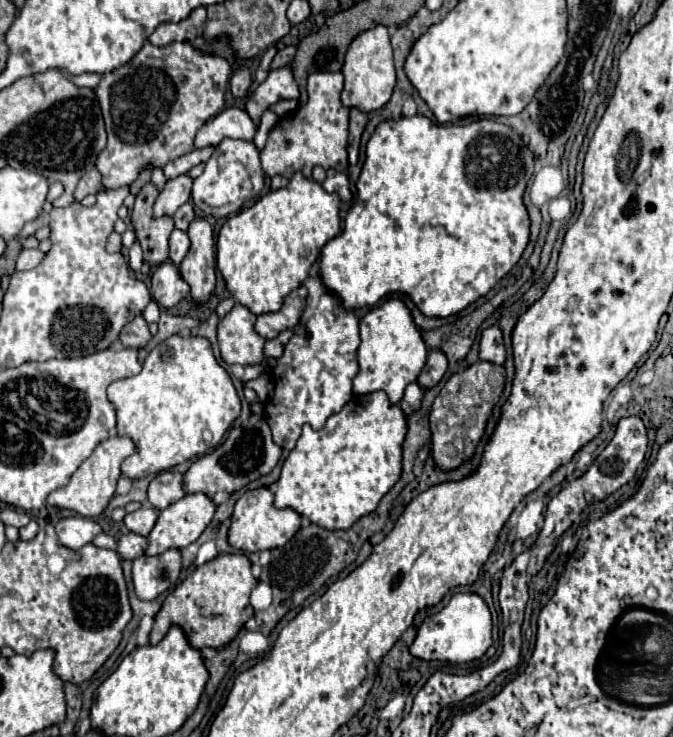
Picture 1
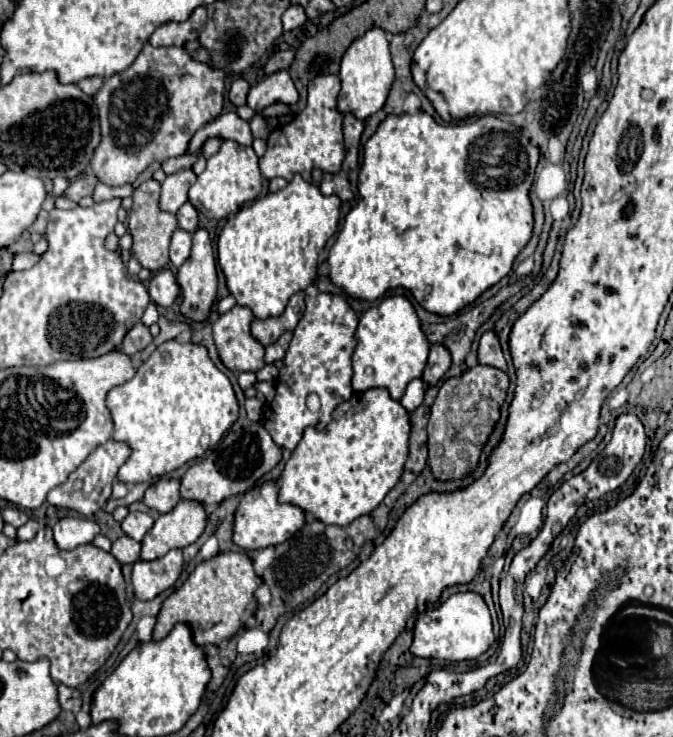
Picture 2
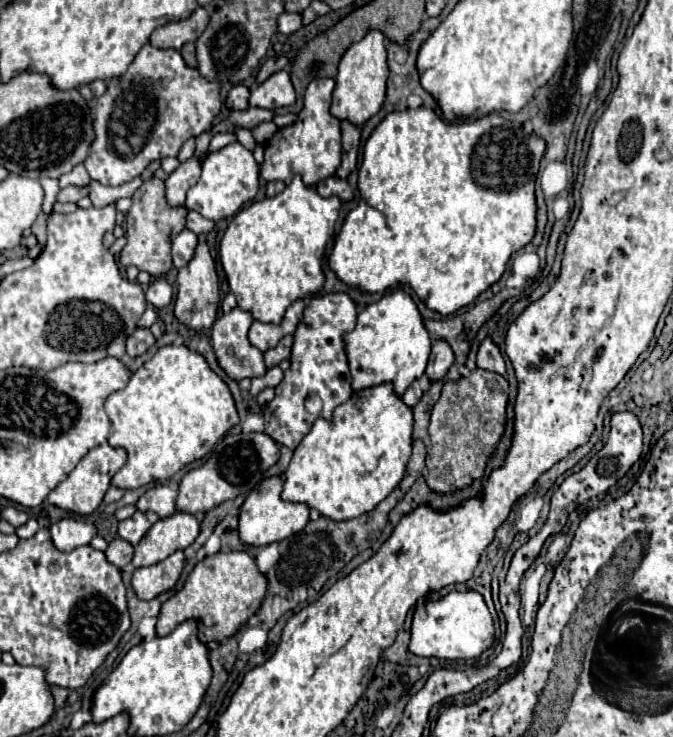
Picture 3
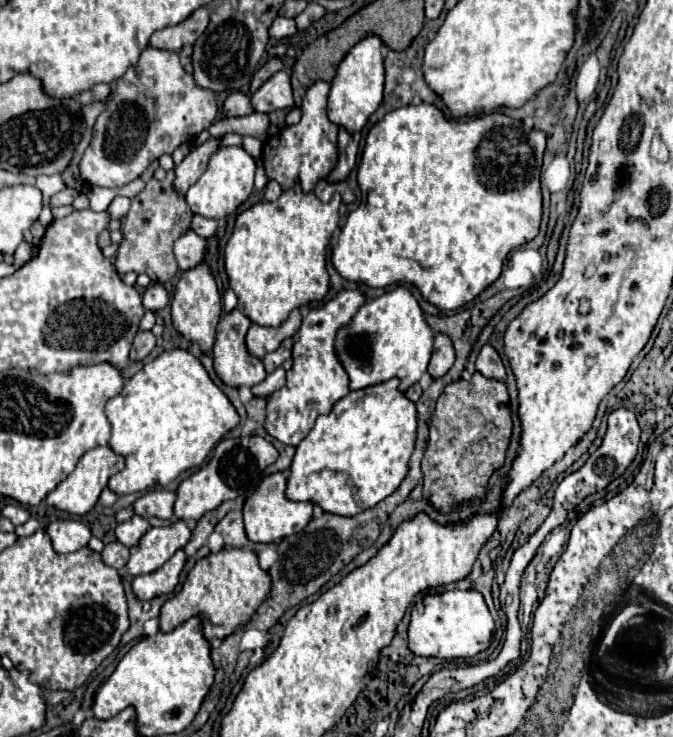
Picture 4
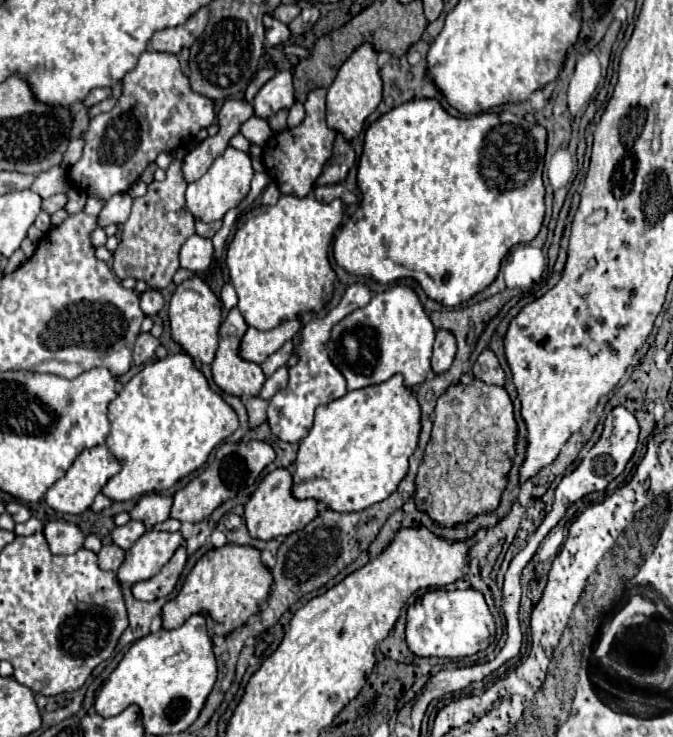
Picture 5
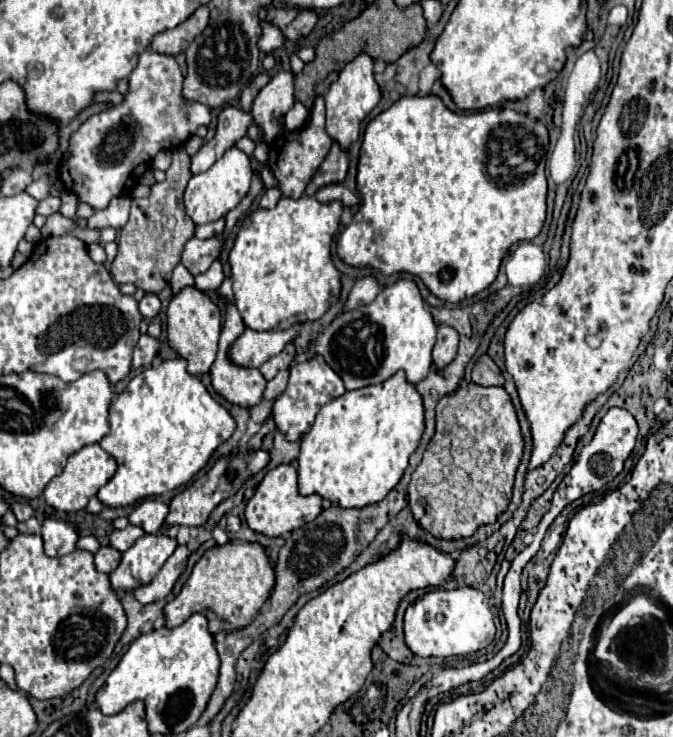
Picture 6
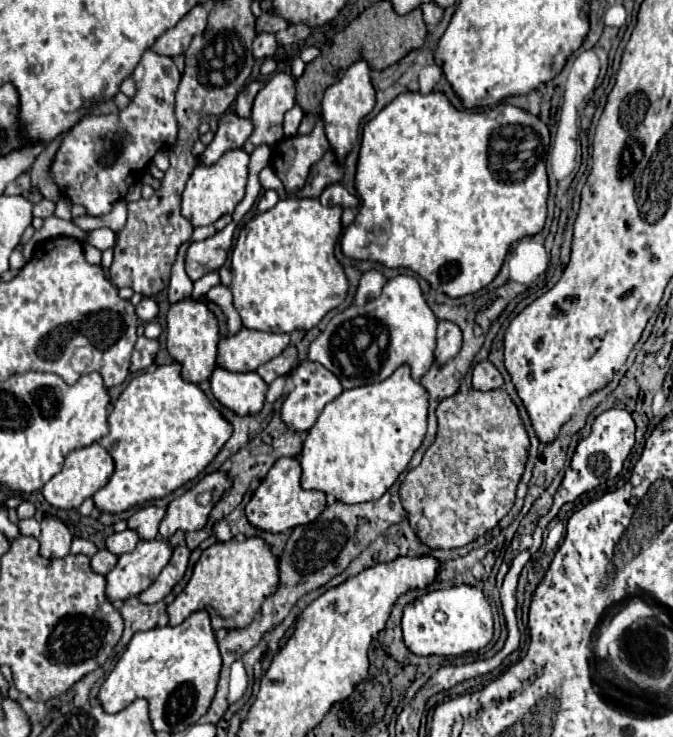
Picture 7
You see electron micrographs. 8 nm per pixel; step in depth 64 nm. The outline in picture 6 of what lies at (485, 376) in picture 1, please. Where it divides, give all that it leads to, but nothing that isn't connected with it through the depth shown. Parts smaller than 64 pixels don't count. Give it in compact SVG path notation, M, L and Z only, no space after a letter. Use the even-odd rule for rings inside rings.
M470 382L466 386L460 386L456 392L440 398L436 406L436 434L406 486L408 506L416 524L438 540L460 540L472 536L480 526L496 522L510 504L522 450L524 438L520 432L516 410L504 388L484 388Z

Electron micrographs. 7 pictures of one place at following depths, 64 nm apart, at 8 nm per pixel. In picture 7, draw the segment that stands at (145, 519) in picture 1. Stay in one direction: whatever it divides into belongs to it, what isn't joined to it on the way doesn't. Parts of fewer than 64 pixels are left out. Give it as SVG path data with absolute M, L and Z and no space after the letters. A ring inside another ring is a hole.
M124 530L118 534L112 534L106 538L106 550L110 550L112 554L120 556L124 552L132 552L132 548L138 544L138 534L134 530Z

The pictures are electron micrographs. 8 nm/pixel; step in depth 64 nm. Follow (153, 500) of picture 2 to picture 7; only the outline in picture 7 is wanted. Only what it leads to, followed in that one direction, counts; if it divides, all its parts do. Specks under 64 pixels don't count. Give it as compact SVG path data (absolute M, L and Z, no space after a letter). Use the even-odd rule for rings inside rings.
M144 506L134 516L128 518L128 528L132 528L140 540L154 540L158 536L158 524L166 510L158 506Z

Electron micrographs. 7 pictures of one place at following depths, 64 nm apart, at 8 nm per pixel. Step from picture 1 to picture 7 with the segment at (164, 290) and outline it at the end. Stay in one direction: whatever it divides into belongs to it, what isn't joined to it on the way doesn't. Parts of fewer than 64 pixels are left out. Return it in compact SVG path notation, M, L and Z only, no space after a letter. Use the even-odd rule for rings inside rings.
M142 298L142 302L136 306L136 316L142 322L152 322L158 314L158 304L152 298Z

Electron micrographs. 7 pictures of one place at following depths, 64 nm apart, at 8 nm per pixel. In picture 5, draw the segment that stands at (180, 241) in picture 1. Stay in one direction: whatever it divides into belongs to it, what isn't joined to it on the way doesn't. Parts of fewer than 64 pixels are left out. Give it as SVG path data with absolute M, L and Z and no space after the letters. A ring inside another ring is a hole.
M194 234L184 242L180 250L180 266L194 274L202 274L208 270L212 262L212 254L214 254L212 240Z

